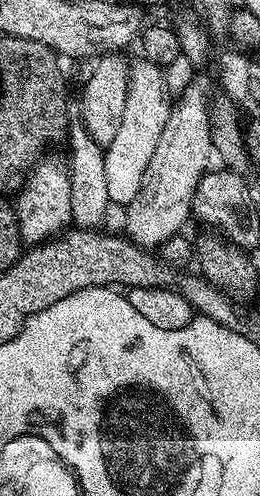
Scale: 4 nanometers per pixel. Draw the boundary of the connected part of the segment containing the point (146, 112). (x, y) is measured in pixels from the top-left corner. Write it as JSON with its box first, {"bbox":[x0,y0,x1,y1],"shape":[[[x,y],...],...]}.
{"bbox":[104,62,172,197],"shape":[[[143,62],[141,66],[139,71],[137,68],[136,73],[130,76],[120,129],[109,147],[105,148],[104,173],[108,173],[108,185],[112,189],[122,187],[126,197],[134,196],[140,189],[144,169],[148,169],[148,161],[152,161],[156,141],[160,141],[160,133],[164,133],[164,125],[168,121],[172,106],[160,68],[155,63],[147,62]]]}

